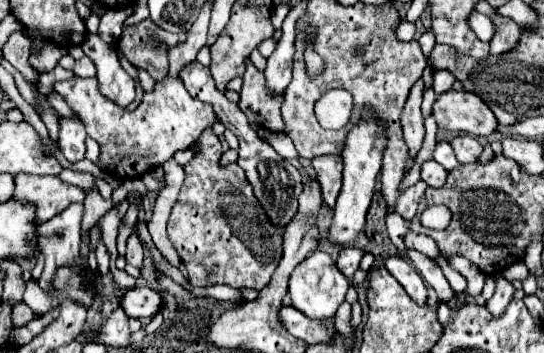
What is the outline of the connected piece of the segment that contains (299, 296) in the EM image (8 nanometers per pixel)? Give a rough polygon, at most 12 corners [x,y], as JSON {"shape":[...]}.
{"shape":[[314,251],[290,275],[292,305],[334,317],[350,281]]}

